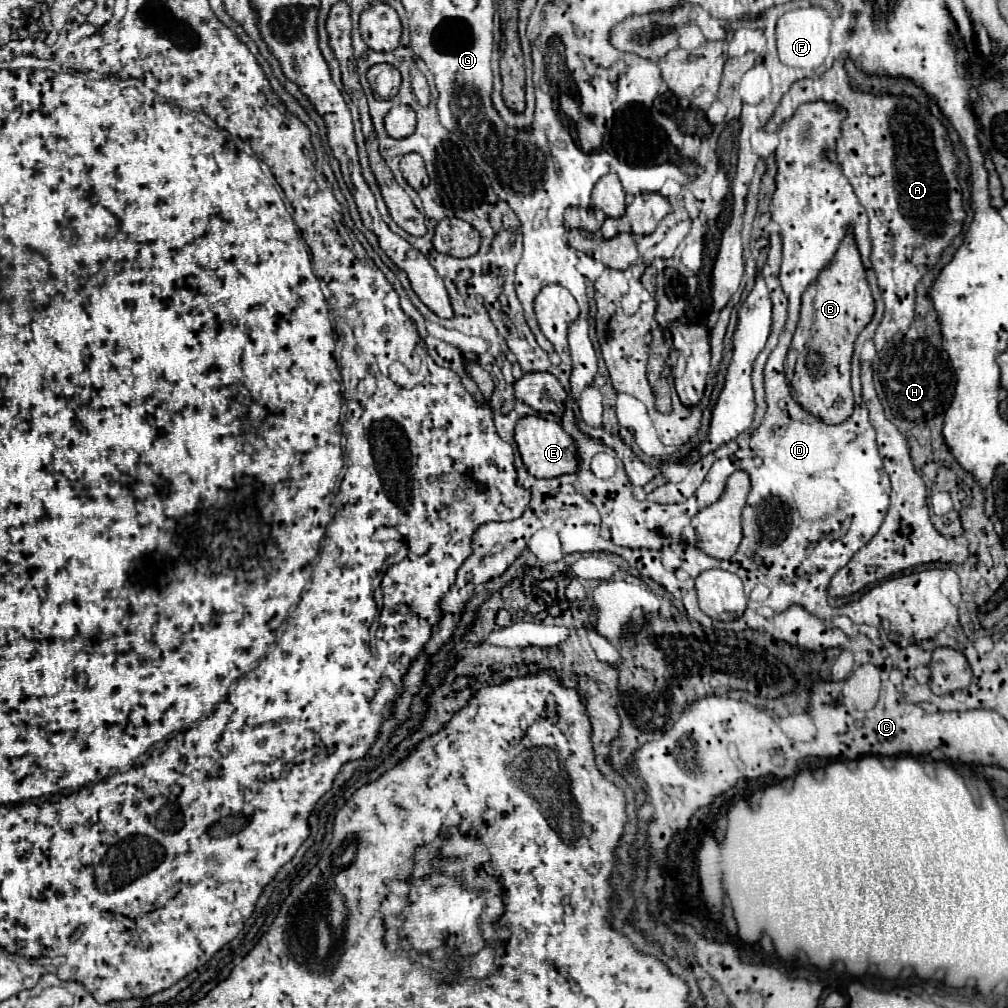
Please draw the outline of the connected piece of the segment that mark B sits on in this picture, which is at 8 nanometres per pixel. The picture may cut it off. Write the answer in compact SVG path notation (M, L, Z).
M852 234L840 242L834 260L818 274L802 294L800 320L790 348L798 352L794 378L790 380L792 398L810 414L826 424L844 422L854 410L850 366L854 342L874 316L874 298L860 260L860 250Z

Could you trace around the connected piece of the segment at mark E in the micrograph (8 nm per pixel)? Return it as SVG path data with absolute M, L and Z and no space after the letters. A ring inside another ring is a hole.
M526 416L516 424L516 444L520 448L522 460L528 468L528 472L536 478L556 478L562 474L572 474L580 470L580 458L578 448L570 434L562 430L558 422L548 422L544 418Z

